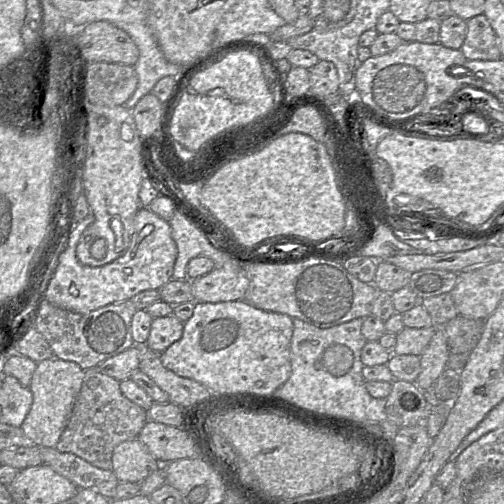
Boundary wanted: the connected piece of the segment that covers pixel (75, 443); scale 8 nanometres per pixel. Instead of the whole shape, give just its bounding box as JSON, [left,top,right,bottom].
[56,367,147,470]

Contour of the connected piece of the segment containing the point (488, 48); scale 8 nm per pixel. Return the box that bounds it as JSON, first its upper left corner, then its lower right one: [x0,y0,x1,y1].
[460,14,500,60]

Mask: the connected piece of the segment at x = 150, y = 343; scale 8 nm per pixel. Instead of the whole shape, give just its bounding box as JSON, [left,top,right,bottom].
[146,315,184,353]

